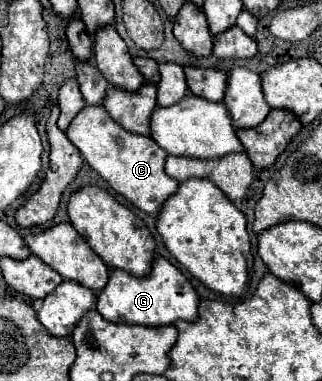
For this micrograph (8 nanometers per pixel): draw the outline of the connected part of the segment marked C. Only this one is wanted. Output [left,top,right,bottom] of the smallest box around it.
[66,106,178,214]

